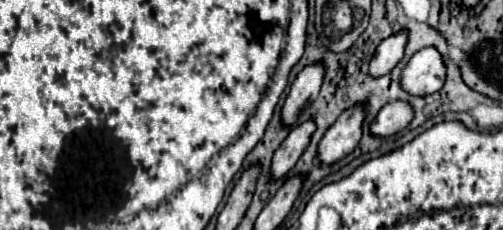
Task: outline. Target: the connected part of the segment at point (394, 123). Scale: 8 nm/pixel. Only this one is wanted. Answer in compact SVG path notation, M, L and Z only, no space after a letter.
M395 100L389 102L381 108L381 112L377 114L377 118L371 124L371 130L375 136L389 136L389 134L397 134L399 130L407 128L409 122L413 120L413 106L409 102L403 100Z

